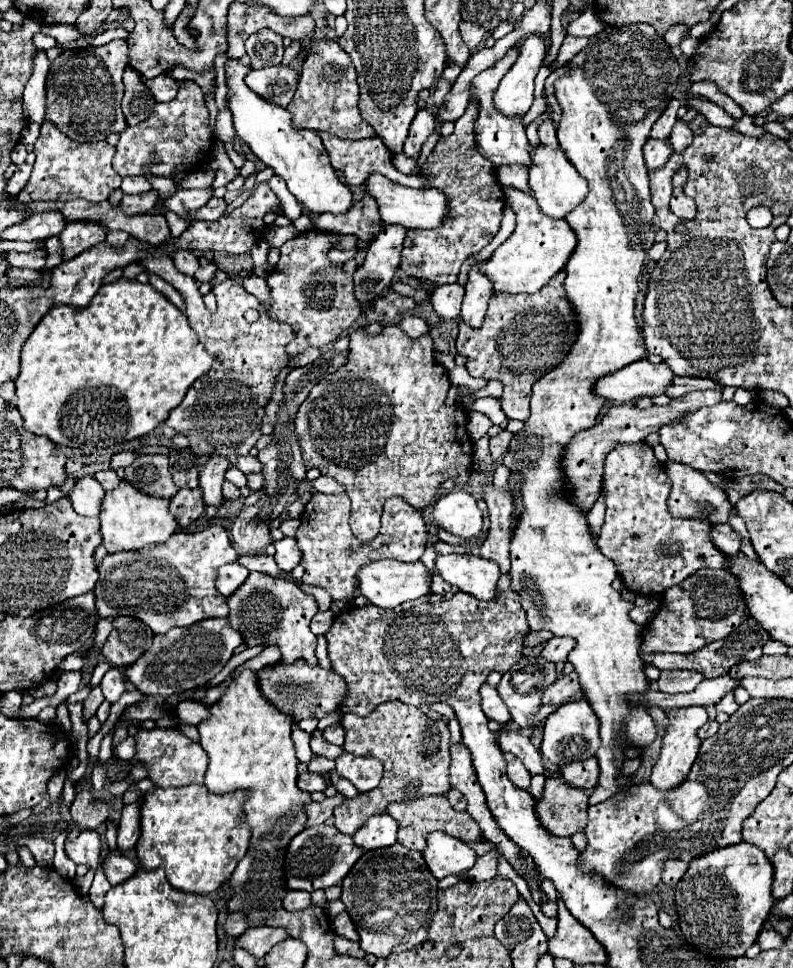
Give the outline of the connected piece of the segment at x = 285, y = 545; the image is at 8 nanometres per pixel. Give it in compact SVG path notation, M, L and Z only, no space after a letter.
M284 537L284 539L276 541L274 547L276 547L274 559L276 559L278 567L280 567L284 573L290 573L290 571L300 563L300 557L302 557L302 555L300 555L300 549L298 549L298 545L296 545L296 541Z

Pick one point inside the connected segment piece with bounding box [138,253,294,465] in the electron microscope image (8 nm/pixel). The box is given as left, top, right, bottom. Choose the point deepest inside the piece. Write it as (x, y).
(222, 413)

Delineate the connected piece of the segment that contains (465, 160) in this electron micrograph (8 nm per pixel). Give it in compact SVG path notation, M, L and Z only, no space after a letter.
M470 99L464 115L454 123L456 129L448 139L440 139L430 155L430 161L422 169L424 175L432 175L430 187L442 189L450 199L450 215L438 229L410 229L404 239L400 269L408 277L428 279L438 285L454 283L460 273L460 265L470 255L486 247L500 229L504 193L496 179L494 165L480 155L474 143L474 119L478 115L478 99Z

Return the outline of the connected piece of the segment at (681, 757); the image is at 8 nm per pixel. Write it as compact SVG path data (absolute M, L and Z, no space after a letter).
M704 707L672 709L668 711L668 715L670 715L670 729L662 737L662 753L656 765L652 767L652 777L650 777L650 783L656 789L674 789L686 781L686 775L690 773L690 767L698 757L700 739L696 737L696 731L708 721L708 713Z

